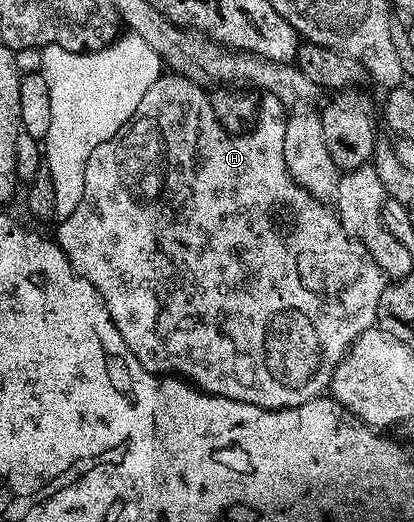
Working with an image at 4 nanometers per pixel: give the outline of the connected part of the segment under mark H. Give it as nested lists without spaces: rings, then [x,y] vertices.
[[[168,72],[166,75],[161,75],[157,79],[157,83],[153,83],[153,87],[149,87],[149,91],[145,91],[145,96],[141,98],[141,104],[138,105],[135,116],[126,125],[122,125],[117,132],[110,134],[101,143],[101,147],[93,150],[93,155],[89,155],[89,163],[85,163],[85,195],[81,195],[81,204],[77,206],[77,211],[73,211],[73,215],[69,215],[69,219],[58,222],[57,244],[63,248],[63,254],[69,259],[76,275],[84,277],[99,292],[117,331],[121,331],[121,339],[125,339],[125,347],[129,347],[129,351],[133,351],[133,355],[137,359],[137,363],[141,363],[141,367],[145,367],[151,373],[174,375],[184,381],[190,381],[202,393],[212,393],[214,397],[233,399],[241,403],[256,405],[262,409],[297,407],[301,403],[309,403],[309,399],[324,396],[330,390],[333,371],[341,363],[341,359],[349,351],[351,344],[364,331],[376,324],[385,278],[381,267],[377,267],[377,263],[373,263],[373,255],[369,255],[369,251],[365,251],[365,247],[361,247],[361,243],[357,243],[357,239],[350,237],[345,231],[345,227],[341,227],[334,208],[328,207],[313,195],[309,195],[309,191],[305,191],[293,179],[293,175],[289,175],[289,167],[285,167],[285,127],[287,122],[283,102],[278,101],[275,97],[264,96],[258,106],[255,123],[246,131],[230,133],[214,117],[208,94],[208,90],[204,89],[202,85],[195,85],[189,79],[180,77],[178,73]]]

